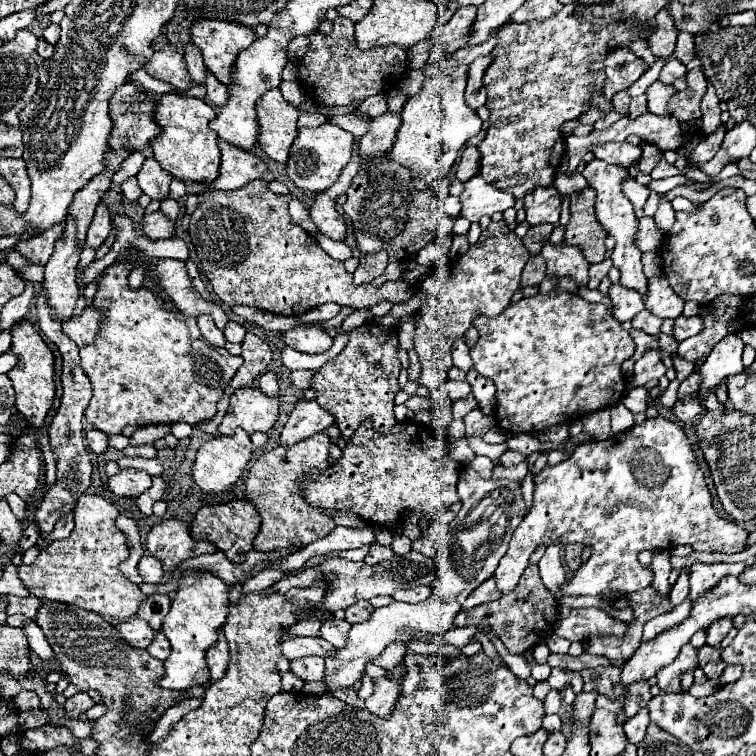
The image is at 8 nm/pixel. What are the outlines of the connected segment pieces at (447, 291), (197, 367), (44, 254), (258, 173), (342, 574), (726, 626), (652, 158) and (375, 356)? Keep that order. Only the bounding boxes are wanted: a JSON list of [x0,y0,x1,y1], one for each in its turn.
[[415,220,529,390],[79,250,243,434],[15,222,65,266],[207,140,275,190],[271,550,437,612],[707,618,733,646],[639,142,663,174],[311,322,401,440]]

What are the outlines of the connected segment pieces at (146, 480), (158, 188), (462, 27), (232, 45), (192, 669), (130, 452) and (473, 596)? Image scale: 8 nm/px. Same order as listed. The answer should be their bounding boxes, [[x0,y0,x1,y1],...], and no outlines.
[[109,470,151,498],[137,158,171,200],[431,6,477,54],[191,20,257,84],[159,570,229,690],[123,444,157,458],[461,578,503,610]]

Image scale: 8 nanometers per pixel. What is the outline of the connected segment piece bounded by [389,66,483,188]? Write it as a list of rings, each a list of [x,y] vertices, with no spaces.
[[[467,66],[443,78],[427,78],[419,94],[411,96],[401,110],[401,128],[389,152],[389,158],[413,172],[415,188],[427,188],[431,182],[445,178],[465,142],[479,134],[483,120],[465,104],[463,92],[467,84]]]

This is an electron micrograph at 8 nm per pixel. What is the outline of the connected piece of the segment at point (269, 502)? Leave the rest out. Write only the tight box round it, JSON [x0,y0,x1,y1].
[247,432,335,550]

